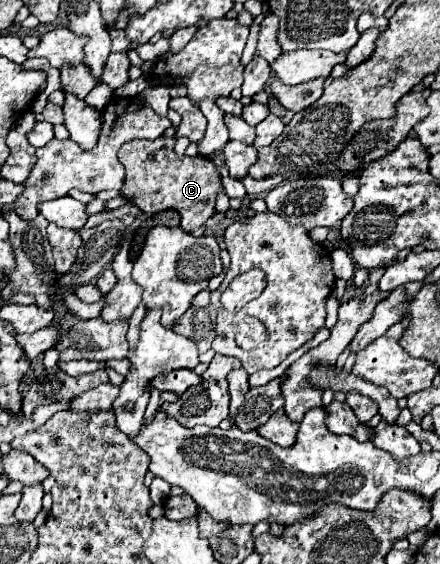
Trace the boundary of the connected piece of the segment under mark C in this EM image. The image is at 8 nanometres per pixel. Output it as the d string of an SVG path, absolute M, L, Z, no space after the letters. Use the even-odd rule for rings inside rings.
M159 136L155 140L131 140L119 148L119 162L125 166L125 184L121 194L141 212L157 214L175 208L181 214L183 230L197 230L215 214L217 194L223 190L219 170L203 156L177 156L173 150L175 138Z

